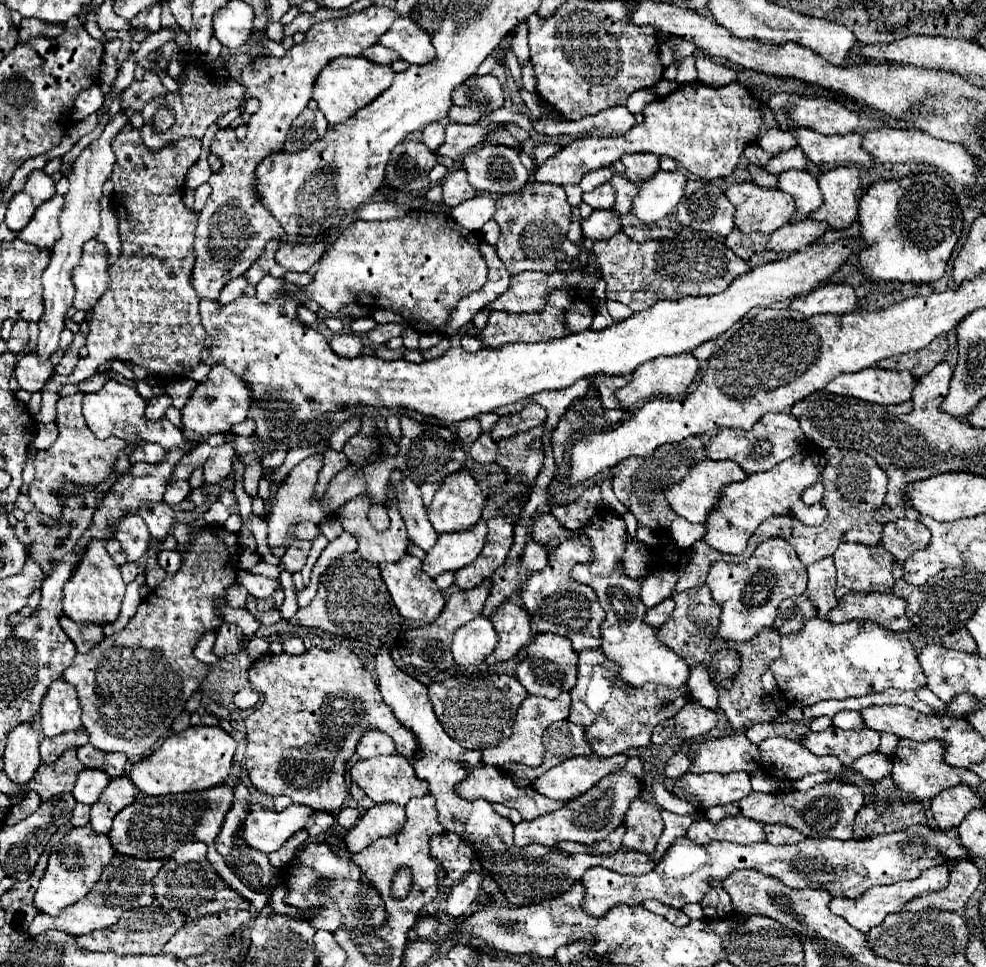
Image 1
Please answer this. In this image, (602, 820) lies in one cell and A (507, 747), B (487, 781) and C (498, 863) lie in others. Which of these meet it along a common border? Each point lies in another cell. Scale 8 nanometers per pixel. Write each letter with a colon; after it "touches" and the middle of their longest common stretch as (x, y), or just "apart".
A: apart
B: touches (545, 813)
C: touches (530, 843)

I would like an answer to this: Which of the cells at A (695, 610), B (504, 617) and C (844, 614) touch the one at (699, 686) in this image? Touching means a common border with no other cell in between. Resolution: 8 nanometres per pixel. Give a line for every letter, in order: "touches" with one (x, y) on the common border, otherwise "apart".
A: touches (703, 665)
B: apart
C: apart

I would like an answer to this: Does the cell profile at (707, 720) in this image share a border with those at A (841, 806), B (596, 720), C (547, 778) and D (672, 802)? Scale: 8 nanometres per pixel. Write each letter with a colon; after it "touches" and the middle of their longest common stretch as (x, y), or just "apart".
A: apart
B: touches (681, 708)
C: apart
D: apart

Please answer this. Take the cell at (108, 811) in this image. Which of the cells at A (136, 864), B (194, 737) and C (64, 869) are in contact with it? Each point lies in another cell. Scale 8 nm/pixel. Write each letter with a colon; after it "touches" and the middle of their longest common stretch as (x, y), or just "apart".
A: apart
B: touches (133, 783)
C: touches (97, 831)

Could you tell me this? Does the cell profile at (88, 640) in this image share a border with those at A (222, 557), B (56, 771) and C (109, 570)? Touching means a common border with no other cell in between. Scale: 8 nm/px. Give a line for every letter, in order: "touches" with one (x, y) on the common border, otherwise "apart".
A: touches (91, 648)
B: apart
C: touches (80, 623)

